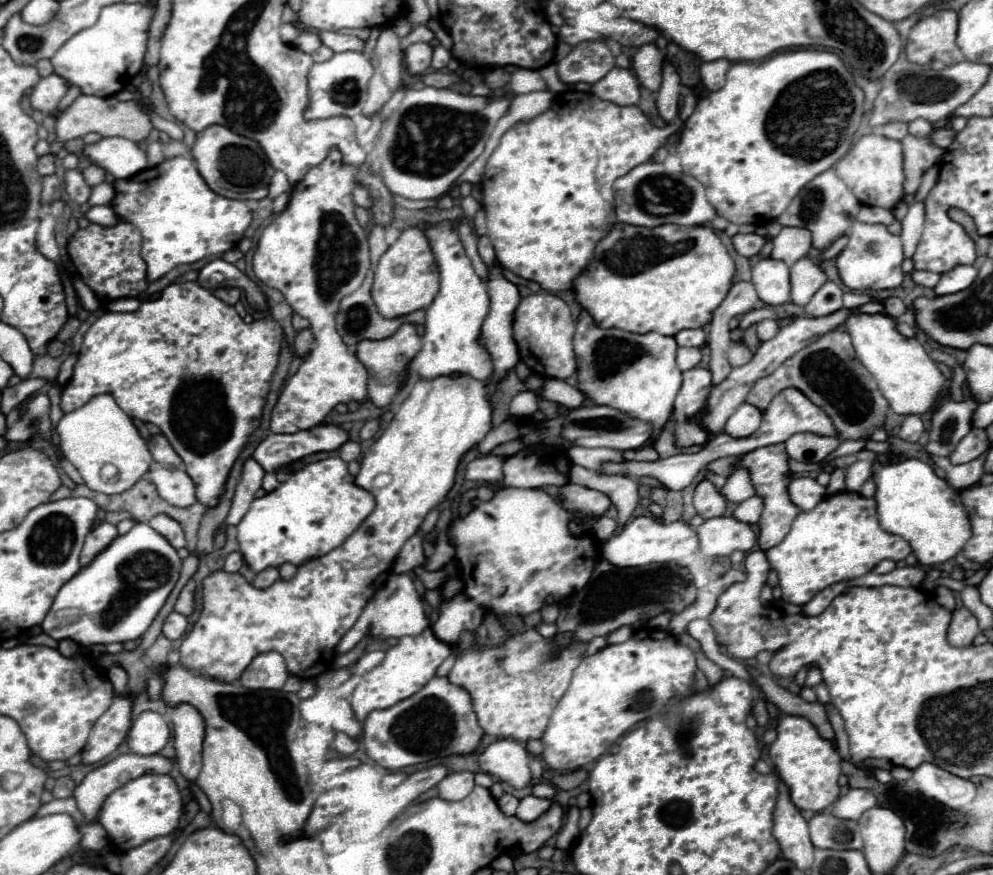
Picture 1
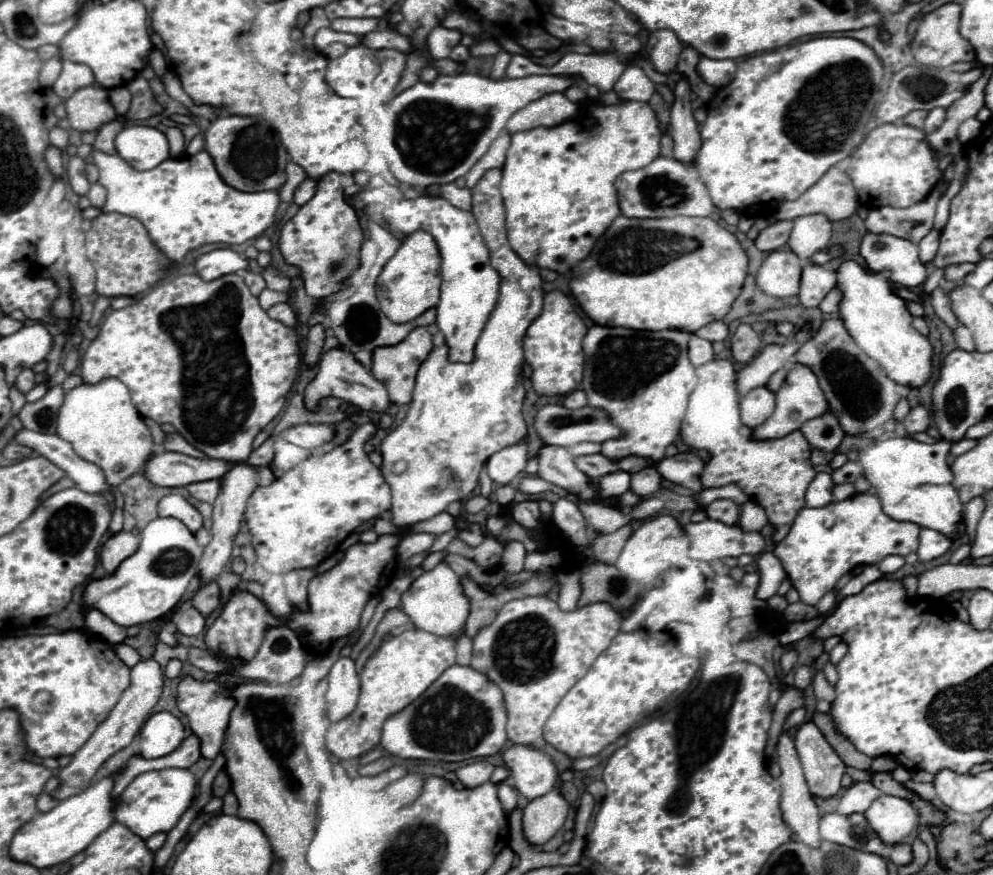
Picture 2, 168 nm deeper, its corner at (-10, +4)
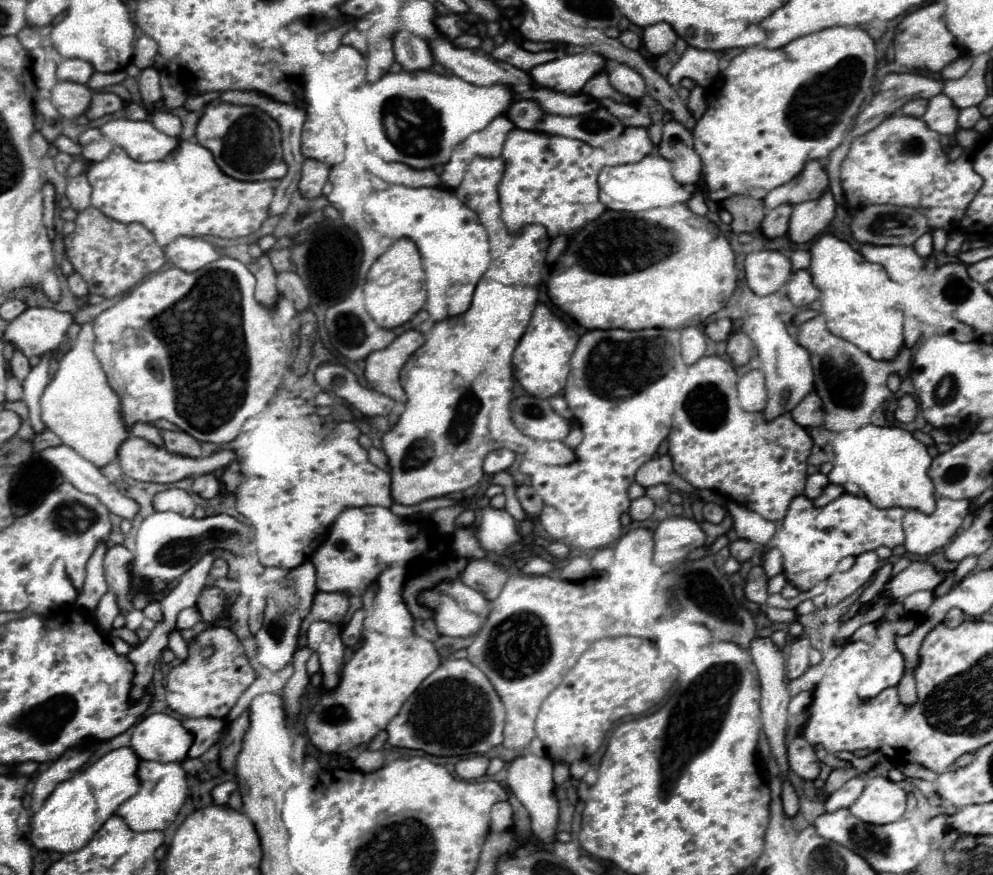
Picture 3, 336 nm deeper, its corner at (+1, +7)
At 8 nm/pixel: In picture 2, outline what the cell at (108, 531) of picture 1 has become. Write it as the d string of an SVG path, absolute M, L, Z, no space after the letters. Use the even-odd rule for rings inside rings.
M119 531L115 535L111 535L99 553L99 561L105 569L107 575L111 575L111 571L115 571L115 567L127 559L127 555L135 553L135 547L139 547L139 535L129 533L129 531Z

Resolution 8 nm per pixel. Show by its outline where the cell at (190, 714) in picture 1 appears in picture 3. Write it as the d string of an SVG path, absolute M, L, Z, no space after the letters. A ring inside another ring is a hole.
M208 626L188 642L186 660L170 670L166 678L166 702L184 718L224 718L254 678L254 668L236 634L224 626Z

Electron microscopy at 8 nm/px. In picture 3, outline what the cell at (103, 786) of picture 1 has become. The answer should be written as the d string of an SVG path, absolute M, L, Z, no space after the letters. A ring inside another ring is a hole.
M204 716L204 718L186 718L186 720L182 720L182 724L196 736L196 740L188 752L188 758L198 758L222 738L226 720Z

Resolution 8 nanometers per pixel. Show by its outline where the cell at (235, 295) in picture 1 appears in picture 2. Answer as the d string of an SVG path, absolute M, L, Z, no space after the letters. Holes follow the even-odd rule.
M243 271L243 273L241 273L241 277L245 279L245 283L247 283L247 287L251 289L251 293L253 293L253 295L259 295L259 293L265 289L265 281L263 281L261 273Z

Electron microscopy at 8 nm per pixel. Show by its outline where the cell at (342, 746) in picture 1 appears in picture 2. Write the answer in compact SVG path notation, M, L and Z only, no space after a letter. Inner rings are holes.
M409 629L383 645L367 659L361 671L361 697L357 709L327 731L327 749L339 759L361 757L379 745L381 725L387 717L415 701L445 669L457 663L457 639L437 637L427 631Z

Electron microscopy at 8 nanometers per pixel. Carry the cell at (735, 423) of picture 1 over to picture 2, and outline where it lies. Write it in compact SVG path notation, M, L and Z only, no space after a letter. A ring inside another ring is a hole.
M757 387L741 399L739 409L741 409L741 423L747 425L749 429L755 429L771 417L775 409L775 395L767 387Z

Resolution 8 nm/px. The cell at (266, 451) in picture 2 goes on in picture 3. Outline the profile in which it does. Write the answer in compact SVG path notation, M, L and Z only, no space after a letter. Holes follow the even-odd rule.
M130 436L128 440L124 440L118 448L118 462L124 470L126 476L134 478L134 480L142 480L142 482L178 482L182 478L188 478L188 476L200 476L200 474L210 474L218 468L224 468L224 466L230 466L234 462L234 452L230 450L218 450L206 458L186 458L186 456L176 456L176 454L170 454L168 450L164 448L158 448L154 444L150 444L148 440L142 440L142 438L136 438L136 436Z

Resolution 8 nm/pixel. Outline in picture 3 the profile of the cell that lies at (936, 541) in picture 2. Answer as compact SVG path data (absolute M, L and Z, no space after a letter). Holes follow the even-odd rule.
M938 498L936 510L924 514L916 508L906 510L904 516L904 548L910 554L928 556L950 542L950 538L962 526L964 516L970 512L972 500L948 500Z

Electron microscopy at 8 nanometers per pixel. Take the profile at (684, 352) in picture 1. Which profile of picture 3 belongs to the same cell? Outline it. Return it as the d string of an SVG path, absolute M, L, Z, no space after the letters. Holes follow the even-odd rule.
M684 328L682 330L682 358L686 364L694 364L706 352L706 336L700 328Z

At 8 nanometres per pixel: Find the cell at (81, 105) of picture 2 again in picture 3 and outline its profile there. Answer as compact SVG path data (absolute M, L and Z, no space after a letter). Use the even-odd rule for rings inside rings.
M58 82L52 88L52 104L64 118L76 118L84 114L92 100L92 90L76 82Z

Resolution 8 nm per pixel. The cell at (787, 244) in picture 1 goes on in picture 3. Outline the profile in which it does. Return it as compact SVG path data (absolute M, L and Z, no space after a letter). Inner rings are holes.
M830 188L818 200L796 204L790 216L790 230L788 230L790 240L796 244L810 242L814 236L824 232L824 228L832 222L834 210L836 202Z

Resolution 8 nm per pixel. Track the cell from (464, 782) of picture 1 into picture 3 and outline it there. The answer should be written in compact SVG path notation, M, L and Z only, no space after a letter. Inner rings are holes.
M472 756L472 758L464 758L456 764L456 774L464 780L476 780L480 776L486 774L490 760L486 756Z

